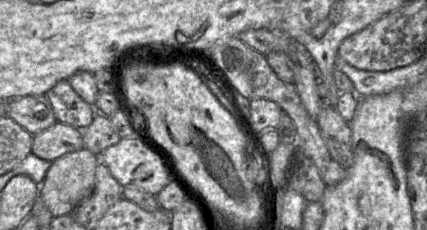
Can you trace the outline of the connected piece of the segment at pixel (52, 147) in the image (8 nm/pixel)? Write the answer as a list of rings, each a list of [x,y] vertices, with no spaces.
[[[56,122],[51,127],[33,135],[31,153],[50,162],[84,148],[82,131]]]

